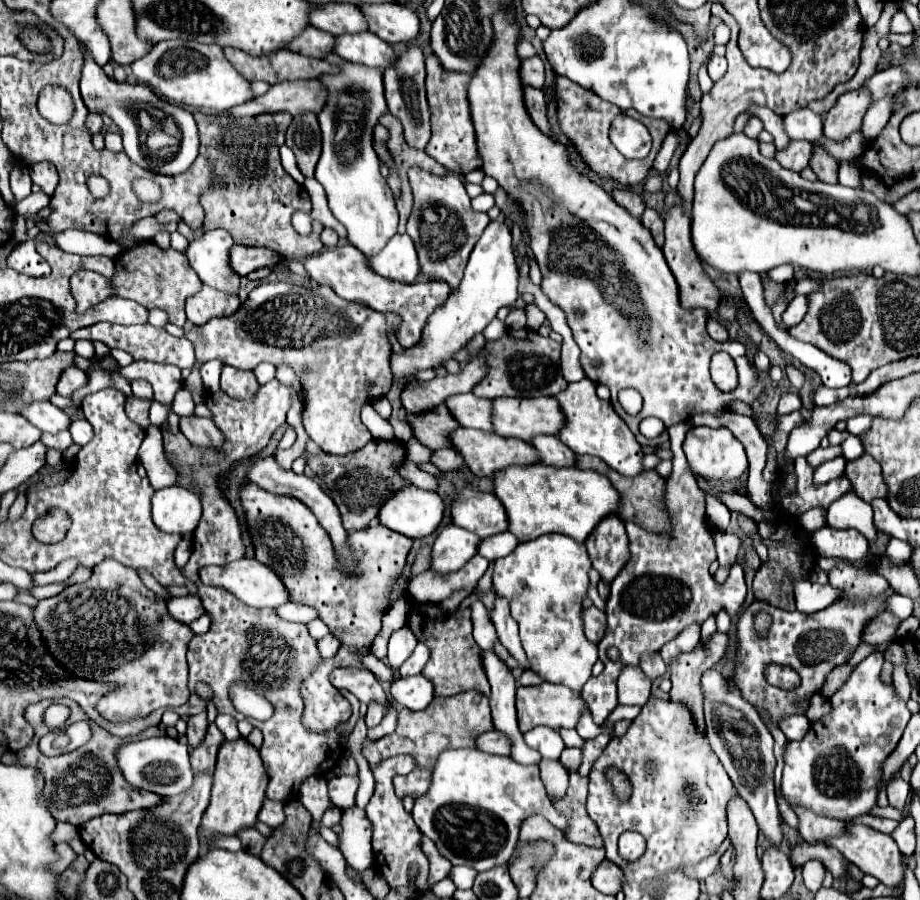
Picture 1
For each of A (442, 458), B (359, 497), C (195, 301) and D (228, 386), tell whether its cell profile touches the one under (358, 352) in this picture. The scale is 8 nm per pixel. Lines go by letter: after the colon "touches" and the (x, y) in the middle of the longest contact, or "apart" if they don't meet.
A: apart
B: touches (347, 453)
C: touches (213, 317)
D: touches (238, 368)

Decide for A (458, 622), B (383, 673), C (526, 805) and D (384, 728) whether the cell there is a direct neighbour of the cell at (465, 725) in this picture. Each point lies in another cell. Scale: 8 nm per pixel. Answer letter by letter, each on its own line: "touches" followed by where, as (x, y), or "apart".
A: touches (463, 691)
B: apart
C: touches (435, 763)
D: touches (389, 733)

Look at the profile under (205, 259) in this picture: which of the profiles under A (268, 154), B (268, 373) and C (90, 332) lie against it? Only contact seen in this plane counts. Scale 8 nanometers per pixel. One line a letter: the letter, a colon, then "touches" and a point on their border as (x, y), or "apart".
A: touches (222, 229)
B: apart
C: apart

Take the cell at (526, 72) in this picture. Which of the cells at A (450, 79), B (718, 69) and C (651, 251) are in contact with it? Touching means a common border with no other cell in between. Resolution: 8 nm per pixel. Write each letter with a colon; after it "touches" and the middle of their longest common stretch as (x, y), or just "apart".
A: apart
B: apart
C: touches (518, 72)

